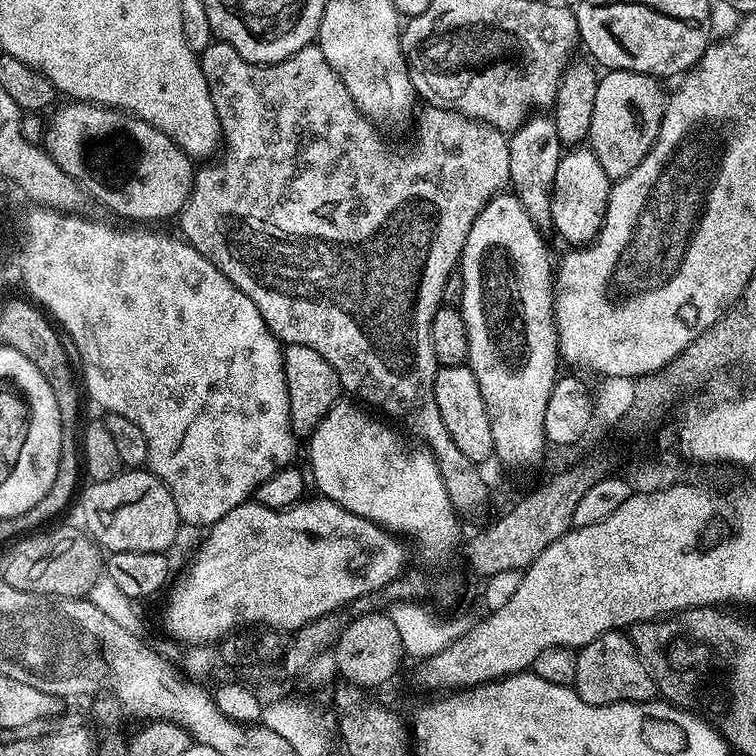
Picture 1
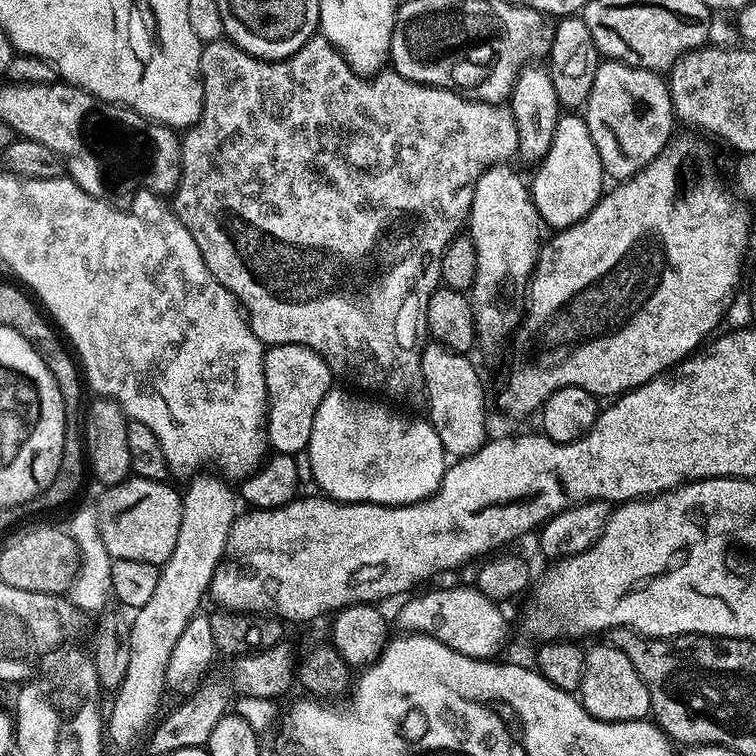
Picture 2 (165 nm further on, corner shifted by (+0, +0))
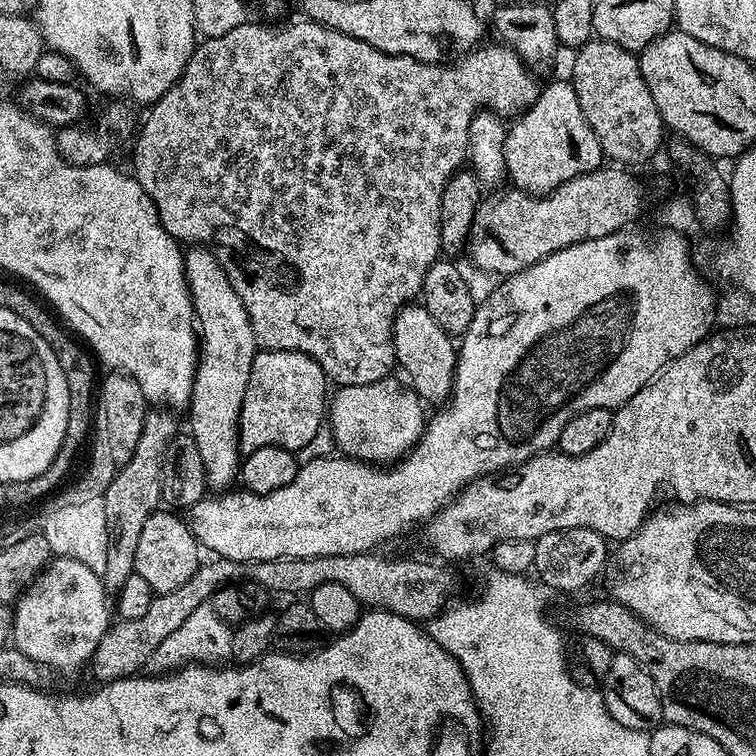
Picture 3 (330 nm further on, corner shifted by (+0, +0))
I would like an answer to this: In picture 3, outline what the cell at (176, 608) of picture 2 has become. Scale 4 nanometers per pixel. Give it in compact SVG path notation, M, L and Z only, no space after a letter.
M203 246L189 247L184 252L184 273L188 279L188 293L192 296L192 315L198 333L196 377L192 387L192 398L188 401L186 409L187 431L198 446L198 454L202 454L202 466L206 470L208 488L224 490L231 485L228 484L231 480L237 479L240 470L240 411L242 398L246 398L246 382L250 382L250 366L254 366L258 345L254 338L254 330L250 326L250 318L246 314L246 306L242 306L242 298L238 298L230 278L226 278L226 270L222 270L218 258L211 250Z

